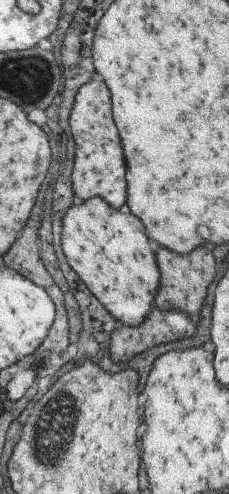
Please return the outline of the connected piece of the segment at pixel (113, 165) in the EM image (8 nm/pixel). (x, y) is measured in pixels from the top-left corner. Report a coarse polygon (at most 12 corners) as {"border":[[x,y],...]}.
{"border":[[98,77],[69,117],[80,199],[126,199],[126,165],[110,91]]}

